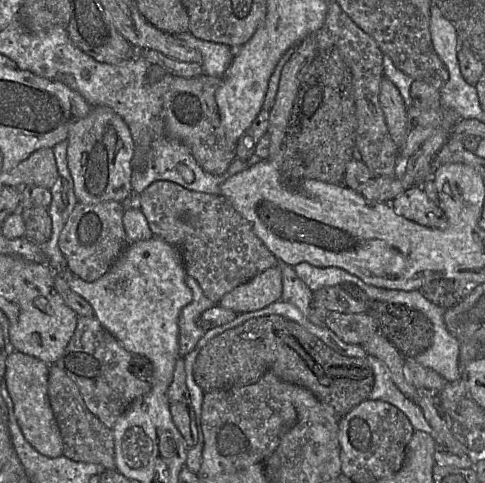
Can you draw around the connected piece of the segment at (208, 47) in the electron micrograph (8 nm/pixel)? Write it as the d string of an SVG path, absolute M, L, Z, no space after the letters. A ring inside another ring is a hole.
M190 32L176 35L185 45L198 50L202 55L203 73L222 79L230 66L235 51L228 45L194 37Z

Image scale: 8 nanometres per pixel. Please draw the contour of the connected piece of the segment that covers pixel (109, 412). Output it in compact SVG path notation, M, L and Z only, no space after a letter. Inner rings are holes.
M79 316L75 332L55 365L76 383L89 411L112 429L131 403L151 389L149 381L130 371L131 357L132 353L95 316Z

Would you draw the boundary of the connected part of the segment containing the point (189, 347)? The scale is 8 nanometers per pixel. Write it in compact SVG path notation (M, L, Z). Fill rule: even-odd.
M186 274L185 281L192 291L193 298L182 309L178 320L180 357L187 355L196 347L206 331L200 324L201 314L216 305L204 294L195 278Z

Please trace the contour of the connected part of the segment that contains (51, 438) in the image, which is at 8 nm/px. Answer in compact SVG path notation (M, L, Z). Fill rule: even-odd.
M18 352L7 356L5 380L14 403L14 412L25 439L42 455L57 458L63 455L63 439L48 397L49 365Z

